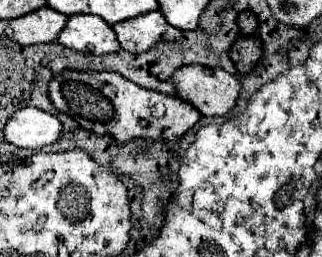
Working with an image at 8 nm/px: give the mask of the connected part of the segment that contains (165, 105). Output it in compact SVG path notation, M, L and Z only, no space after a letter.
M63 71L49 81L49 99L59 113L71 115L83 129L95 133L109 133L119 143L135 137L153 141L173 141L187 133L199 119L201 113L191 109L189 103L179 97L169 97L157 91L143 89L119 73L83 73Z

